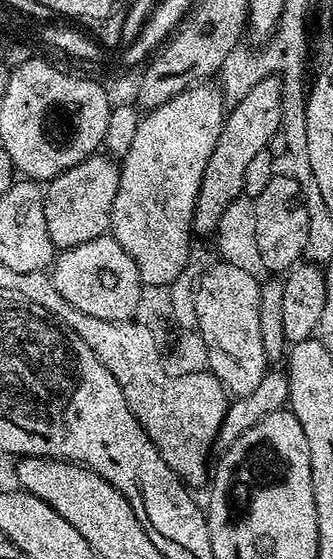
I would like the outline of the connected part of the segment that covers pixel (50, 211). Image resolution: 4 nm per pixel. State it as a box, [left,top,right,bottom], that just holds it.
[44,155,120,250]

